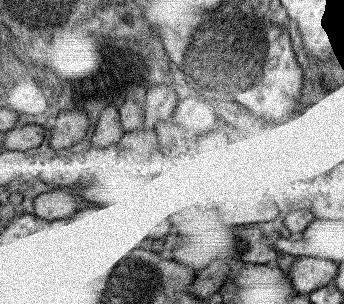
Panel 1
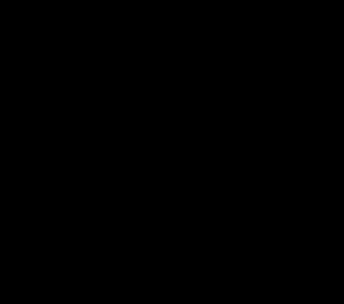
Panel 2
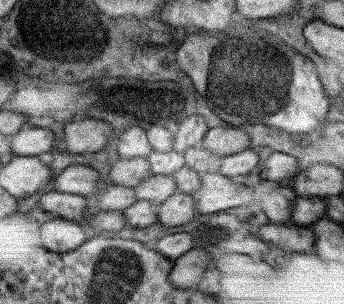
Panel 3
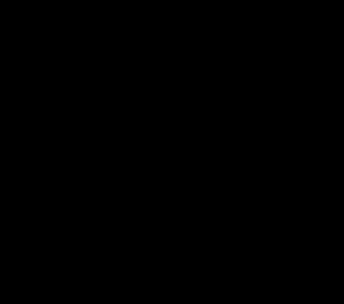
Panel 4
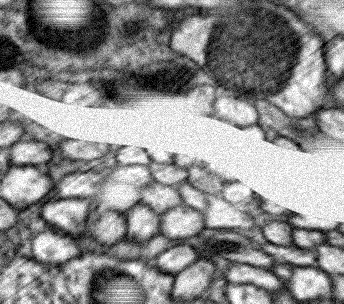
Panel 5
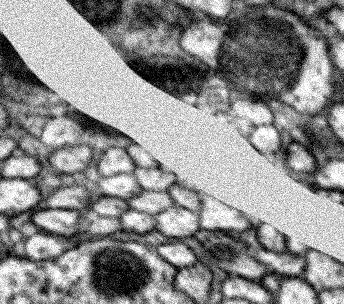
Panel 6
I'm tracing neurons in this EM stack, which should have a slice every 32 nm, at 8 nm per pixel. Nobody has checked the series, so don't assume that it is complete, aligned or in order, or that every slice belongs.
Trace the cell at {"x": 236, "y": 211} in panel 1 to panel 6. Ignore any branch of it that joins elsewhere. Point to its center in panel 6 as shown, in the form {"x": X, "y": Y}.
{"x": 220, "y": 215}

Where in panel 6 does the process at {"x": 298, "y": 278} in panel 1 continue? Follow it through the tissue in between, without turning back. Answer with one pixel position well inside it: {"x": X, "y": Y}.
{"x": 297, "y": 297}

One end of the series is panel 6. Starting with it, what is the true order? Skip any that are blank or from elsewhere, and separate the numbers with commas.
6, 5, 3, 1

